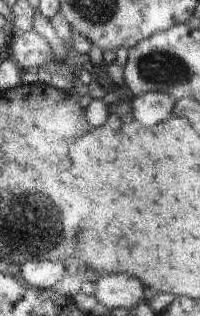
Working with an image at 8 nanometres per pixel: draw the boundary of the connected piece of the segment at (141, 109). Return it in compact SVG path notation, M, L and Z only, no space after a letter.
M146 93L131 98L130 104L134 119L142 125L156 125L172 116L175 101L162 93Z

